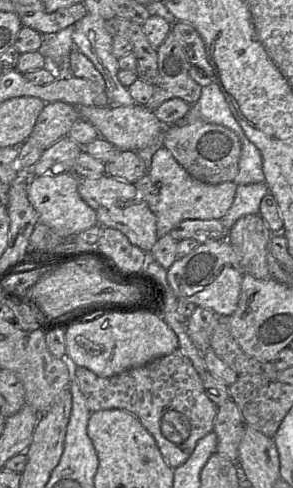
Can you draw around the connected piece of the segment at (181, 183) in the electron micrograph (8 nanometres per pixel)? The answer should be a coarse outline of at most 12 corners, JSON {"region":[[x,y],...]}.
{"region":[[165,147],[148,175],[158,238],[186,219],[220,220],[233,181],[200,182]]}

